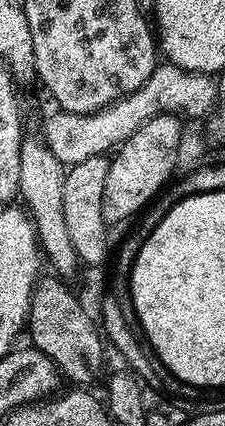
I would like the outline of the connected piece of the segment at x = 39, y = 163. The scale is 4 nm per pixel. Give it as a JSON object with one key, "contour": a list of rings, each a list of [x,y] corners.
{"contour":[[[27,136],[22,142],[22,154],[20,155],[20,187],[18,188],[21,200],[28,210],[34,223],[34,229],[38,232],[40,248],[55,274],[63,279],[70,279],[80,262],[76,249],[72,245],[71,236],[68,235],[67,224],[64,223],[63,190],[67,173],[67,166],[52,155],[52,151],[42,140],[41,136]]]}

